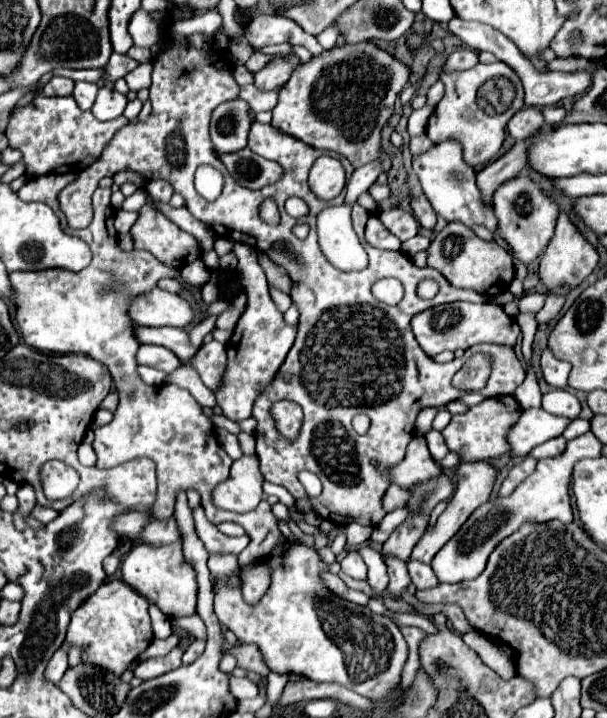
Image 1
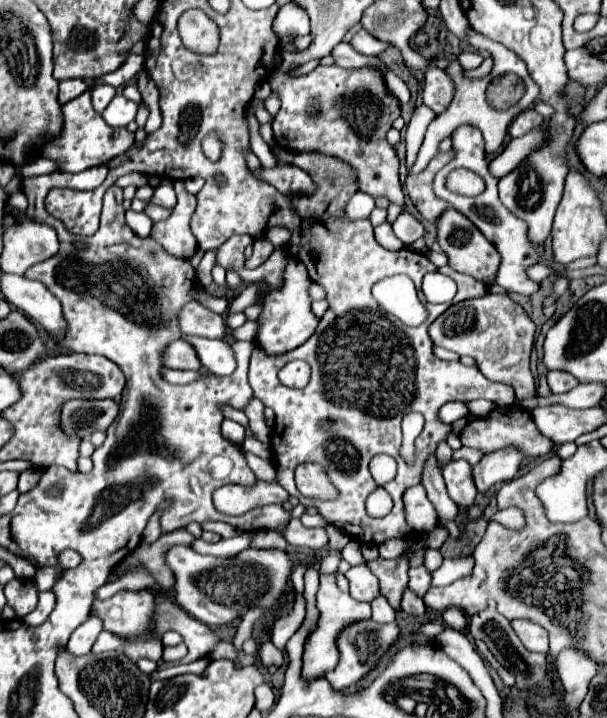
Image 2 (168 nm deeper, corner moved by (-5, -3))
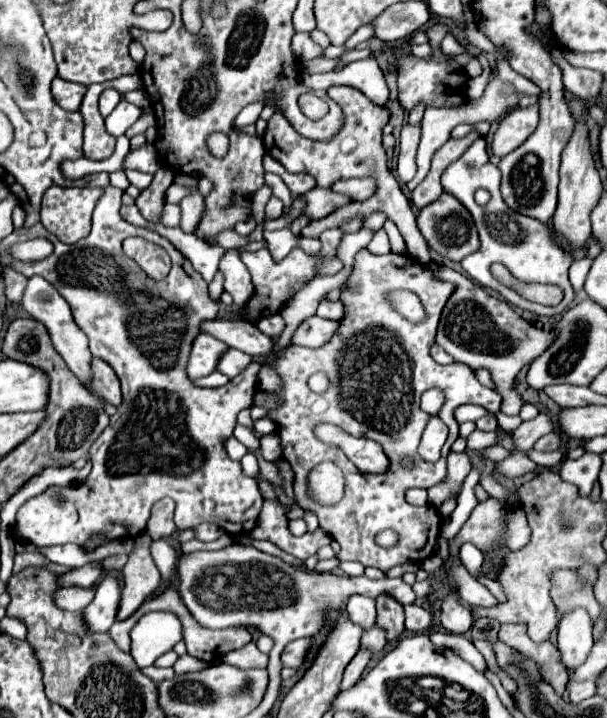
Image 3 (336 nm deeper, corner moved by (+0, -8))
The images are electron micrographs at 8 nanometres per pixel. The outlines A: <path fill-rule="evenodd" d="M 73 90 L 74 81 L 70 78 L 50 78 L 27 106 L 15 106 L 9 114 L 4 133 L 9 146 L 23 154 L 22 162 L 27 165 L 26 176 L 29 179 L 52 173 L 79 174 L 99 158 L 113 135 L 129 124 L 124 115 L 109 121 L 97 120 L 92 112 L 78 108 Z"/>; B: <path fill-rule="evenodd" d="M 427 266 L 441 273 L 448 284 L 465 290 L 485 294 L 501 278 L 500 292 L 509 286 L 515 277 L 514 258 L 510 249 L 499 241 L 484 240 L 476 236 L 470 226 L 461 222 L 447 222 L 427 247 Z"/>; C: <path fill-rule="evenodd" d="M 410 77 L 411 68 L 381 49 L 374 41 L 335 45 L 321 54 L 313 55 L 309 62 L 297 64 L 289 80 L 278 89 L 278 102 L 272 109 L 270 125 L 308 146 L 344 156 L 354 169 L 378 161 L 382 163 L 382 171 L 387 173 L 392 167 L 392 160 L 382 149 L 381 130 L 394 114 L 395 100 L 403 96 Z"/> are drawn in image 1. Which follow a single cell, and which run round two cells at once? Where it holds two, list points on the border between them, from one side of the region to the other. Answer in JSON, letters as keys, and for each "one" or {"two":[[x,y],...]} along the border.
{"A":{"two":[[41,91],[48,96],[71,95]]},"B":"one","C":"one"}

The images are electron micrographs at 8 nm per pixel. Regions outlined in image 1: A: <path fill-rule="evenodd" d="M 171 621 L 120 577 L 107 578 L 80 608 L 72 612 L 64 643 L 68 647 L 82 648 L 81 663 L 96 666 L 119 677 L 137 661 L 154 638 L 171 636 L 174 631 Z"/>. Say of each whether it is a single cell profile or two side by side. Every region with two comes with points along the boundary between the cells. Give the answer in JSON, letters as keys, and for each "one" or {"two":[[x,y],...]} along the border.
{"A":{"two":[[150,604],[147,611],[154,637]]}}

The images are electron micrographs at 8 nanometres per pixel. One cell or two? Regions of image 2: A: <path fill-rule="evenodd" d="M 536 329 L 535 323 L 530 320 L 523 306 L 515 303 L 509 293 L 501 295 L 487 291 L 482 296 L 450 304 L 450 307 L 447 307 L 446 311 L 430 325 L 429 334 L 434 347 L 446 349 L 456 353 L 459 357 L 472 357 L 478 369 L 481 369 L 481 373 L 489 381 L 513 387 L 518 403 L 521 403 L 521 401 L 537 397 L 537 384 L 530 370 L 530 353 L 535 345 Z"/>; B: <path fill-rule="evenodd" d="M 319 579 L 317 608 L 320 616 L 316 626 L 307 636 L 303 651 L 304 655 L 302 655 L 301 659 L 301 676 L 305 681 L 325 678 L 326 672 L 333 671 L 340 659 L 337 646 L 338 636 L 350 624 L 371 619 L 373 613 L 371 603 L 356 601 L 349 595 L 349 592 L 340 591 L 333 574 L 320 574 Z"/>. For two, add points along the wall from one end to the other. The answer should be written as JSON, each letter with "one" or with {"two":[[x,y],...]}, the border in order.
{"A":"one","B":"one"}

